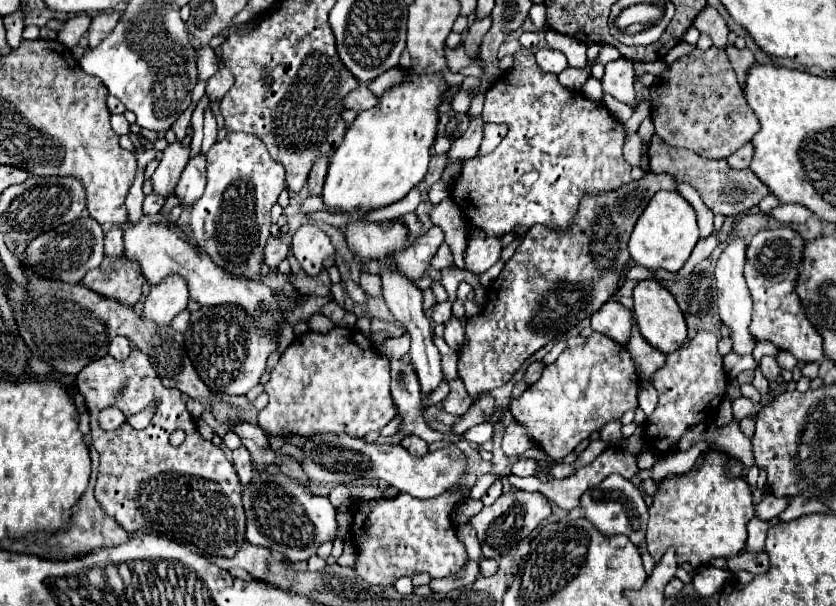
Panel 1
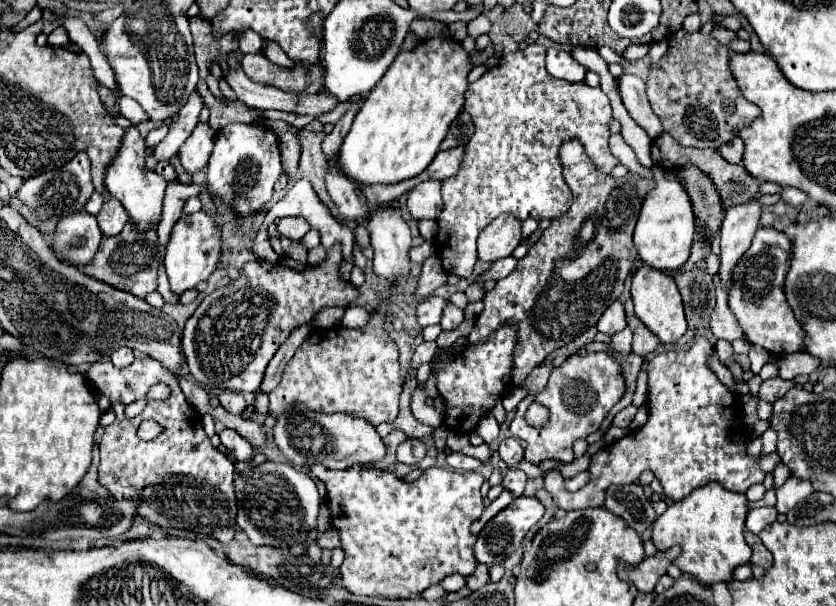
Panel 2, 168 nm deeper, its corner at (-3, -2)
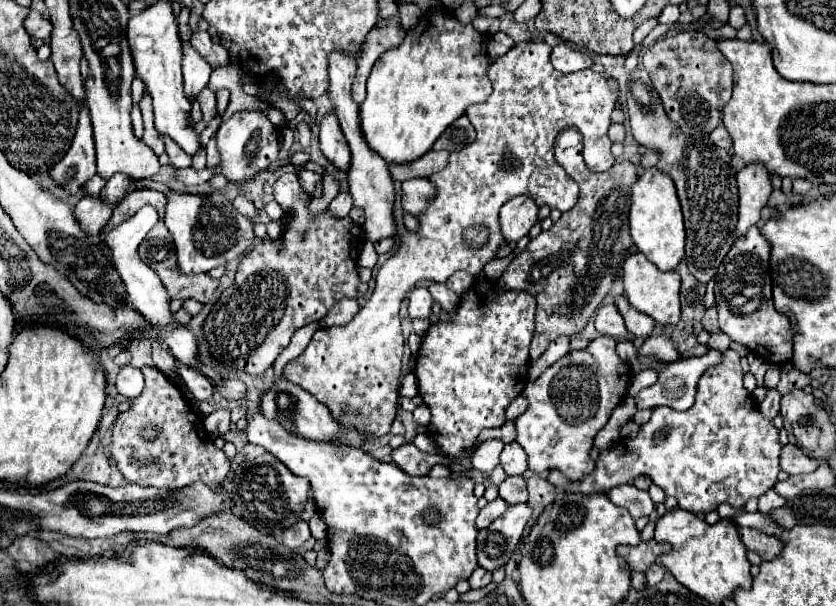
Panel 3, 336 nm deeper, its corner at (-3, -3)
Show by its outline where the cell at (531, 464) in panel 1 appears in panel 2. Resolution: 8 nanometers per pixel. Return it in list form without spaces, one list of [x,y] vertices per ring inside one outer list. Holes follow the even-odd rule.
[[[502,466],[500,470],[502,470],[504,490],[512,492],[514,498],[520,498],[524,492],[524,486],[526,486],[526,474],[520,468],[508,468],[508,466]]]

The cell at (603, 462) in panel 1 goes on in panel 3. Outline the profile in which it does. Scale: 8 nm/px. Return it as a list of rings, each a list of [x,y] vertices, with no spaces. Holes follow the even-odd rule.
[[[728,349],[722,357],[722,365],[704,371],[700,377],[696,401],[688,411],[654,407],[650,421],[640,427],[636,437],[624,437],[620,445],[600,451],[596,467],[586,479],[570,483],[560,471],[552,469],[548,481],[564,493],[606,495],[616,485],[648,475],[666,495],[678,499],[680,509],[692,513],[716,511],[724,501],[740,509],[750,497],[764,495],[776,483],[780,471],[778,429],[758,413],[754,397],[744,389],[740,355]]]

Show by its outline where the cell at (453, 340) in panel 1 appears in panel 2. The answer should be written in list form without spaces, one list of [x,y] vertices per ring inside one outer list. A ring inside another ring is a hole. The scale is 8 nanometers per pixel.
[[[448,302],[448,304],[444,306],[440,326],[442,326],[444,330],[452,330],[452,328],[458,328],[458,326],[462,324],[462,320],[464,320],[464,312],[462,312],[458,306],[454,306],[452,302]]]

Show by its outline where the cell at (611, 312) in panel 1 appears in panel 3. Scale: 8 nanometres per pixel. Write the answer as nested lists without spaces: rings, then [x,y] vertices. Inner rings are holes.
[[[604,305],[598,309],[596,313],[596,329],[600,335],[608,335],[614,339],[628,339],[628,331],[626,325],[622,321],[622,315],[618,313],[616,305]]]

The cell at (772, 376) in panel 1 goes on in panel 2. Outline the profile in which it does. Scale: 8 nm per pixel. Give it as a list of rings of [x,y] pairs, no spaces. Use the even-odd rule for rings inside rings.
[[[774,378],[774,380],[766,380],[766,382],[762,382],[762,386],[760,386],[760,392],[758,392],[758,396],[762,398],[762,400],[766,400],[766,402],[776,402],[776,398],[780,398],[788,388],[792,388],[794,386],[794,382],[788,382],[788,380],[782,380],[782,378]]]

